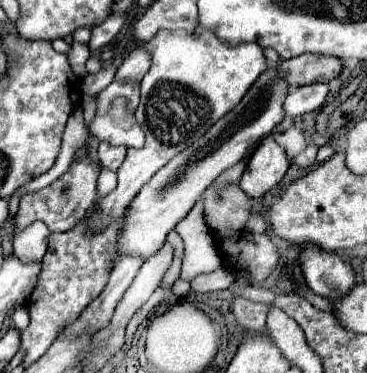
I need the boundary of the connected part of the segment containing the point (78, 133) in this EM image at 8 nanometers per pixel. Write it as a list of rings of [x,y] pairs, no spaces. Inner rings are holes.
[[[74,110],[74,114],[68,118],[68,124],[66,124],[66,130],[64,130],[64,138],[62,138],[62,150],[56,158],[56,164],[42,176],[26,182],[24,186],[20,186],[16,190],[16,194],[24,196],[24,194],[30,194],[30,192],[38,192],[42,188],[46,188],[48,184],[52,184],[56,178],[60,178],[72,164],[72,158],[76,154],[76,150],[80,146],[84,146],[88,138],[88,130],[84,126],[84,118],[82,118],[82,110]]]

